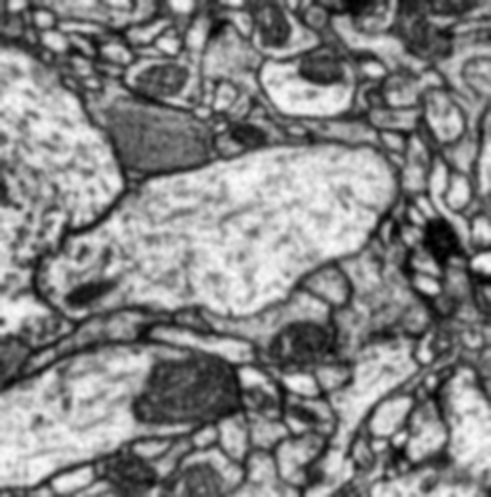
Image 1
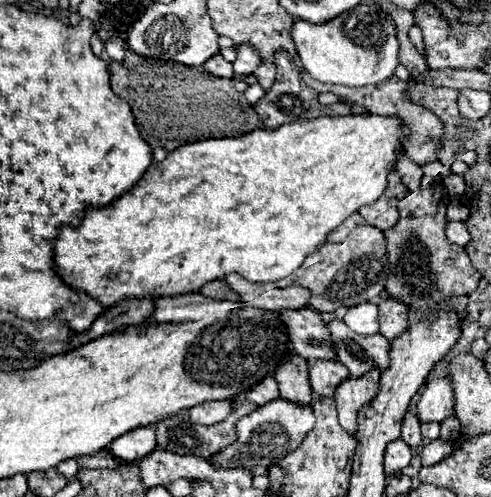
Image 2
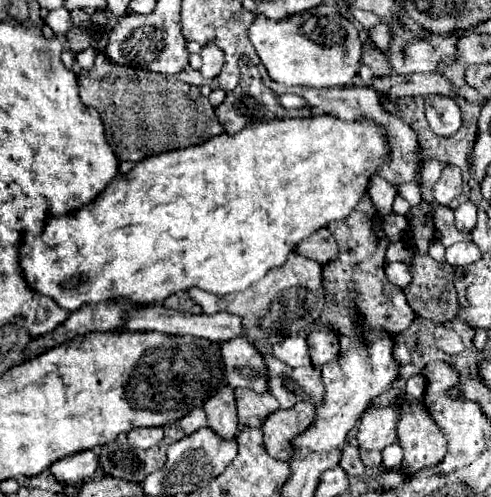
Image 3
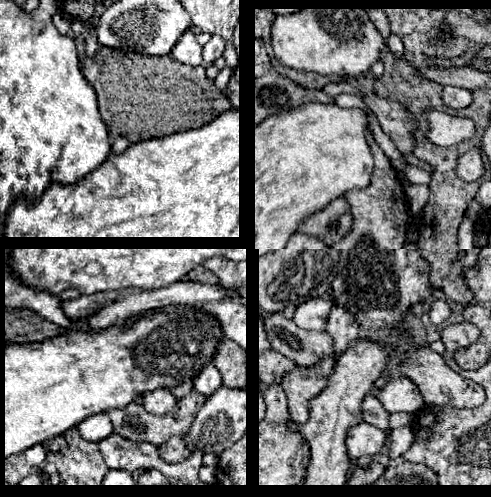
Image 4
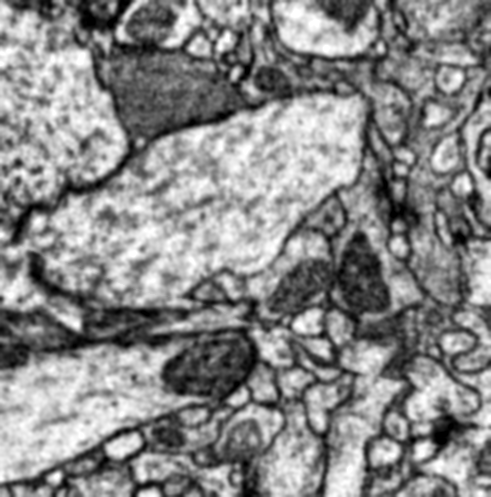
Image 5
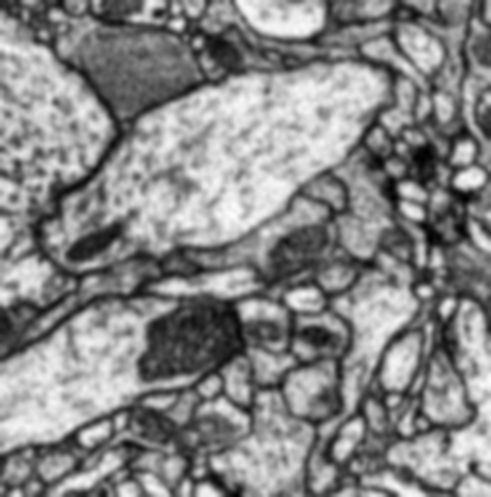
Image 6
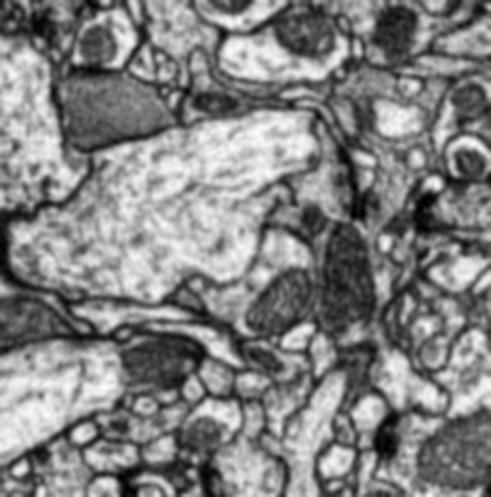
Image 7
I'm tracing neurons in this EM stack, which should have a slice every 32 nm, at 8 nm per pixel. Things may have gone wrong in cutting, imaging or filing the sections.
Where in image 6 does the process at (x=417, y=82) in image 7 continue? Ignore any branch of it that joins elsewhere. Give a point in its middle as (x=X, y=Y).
(x=428, y=55)

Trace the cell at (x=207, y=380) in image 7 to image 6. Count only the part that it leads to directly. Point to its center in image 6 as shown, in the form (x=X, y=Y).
(x=237, y=375)

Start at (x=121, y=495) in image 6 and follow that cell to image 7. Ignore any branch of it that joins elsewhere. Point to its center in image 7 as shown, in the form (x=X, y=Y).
(x=106, y=491)

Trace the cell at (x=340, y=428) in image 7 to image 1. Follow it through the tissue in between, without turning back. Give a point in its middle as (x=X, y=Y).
(x=360, y=451)

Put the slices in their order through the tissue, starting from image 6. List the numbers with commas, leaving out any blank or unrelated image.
6, 1, 3, 2, 5, 4, 7

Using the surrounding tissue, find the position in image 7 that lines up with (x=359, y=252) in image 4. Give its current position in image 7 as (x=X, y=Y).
(x=335, y=267)

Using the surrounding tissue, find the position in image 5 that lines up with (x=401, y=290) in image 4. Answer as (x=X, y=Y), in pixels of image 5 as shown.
(x=392, y=296)

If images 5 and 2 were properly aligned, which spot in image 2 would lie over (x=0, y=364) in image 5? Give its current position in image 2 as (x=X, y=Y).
(x=6, y=367)

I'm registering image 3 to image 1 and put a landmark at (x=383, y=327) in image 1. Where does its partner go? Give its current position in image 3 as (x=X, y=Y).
(x=363, y=323)

